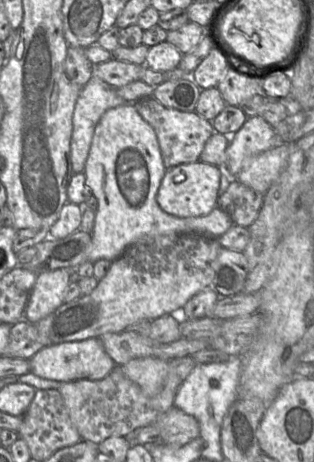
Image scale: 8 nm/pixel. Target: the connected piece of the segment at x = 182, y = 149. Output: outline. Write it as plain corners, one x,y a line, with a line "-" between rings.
154,97
143,98
133,104
142,118
154,128
166,168
200,160
207,140
215,132
212,121
195,111
186,112
165,107

